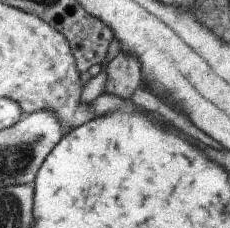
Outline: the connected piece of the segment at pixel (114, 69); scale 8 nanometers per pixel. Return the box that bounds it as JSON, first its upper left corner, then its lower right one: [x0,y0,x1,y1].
[102,52,140,99]

